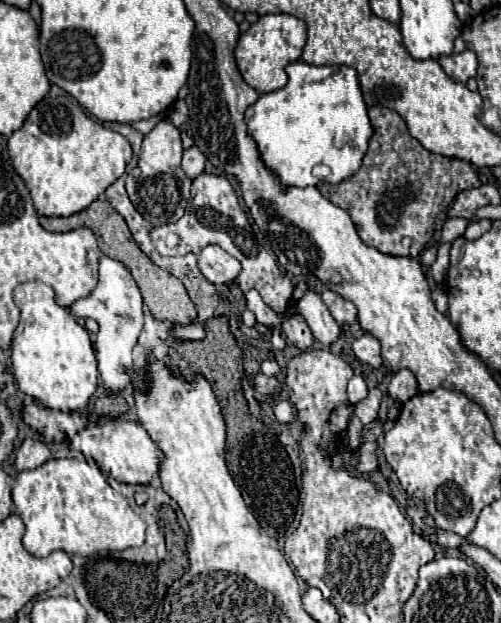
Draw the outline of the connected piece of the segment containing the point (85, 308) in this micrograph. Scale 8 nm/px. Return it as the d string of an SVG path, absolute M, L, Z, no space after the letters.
M99 258L99 284L89 298L77 300L71 310L81 318L93 318L99 324L99 334L95 338L95 354L99 360L99 374L111 392L121 392L129 384L129 370L133 368L133 346L137 344L139 332L143 328L143 300L133 280L131 272L113 258Z

